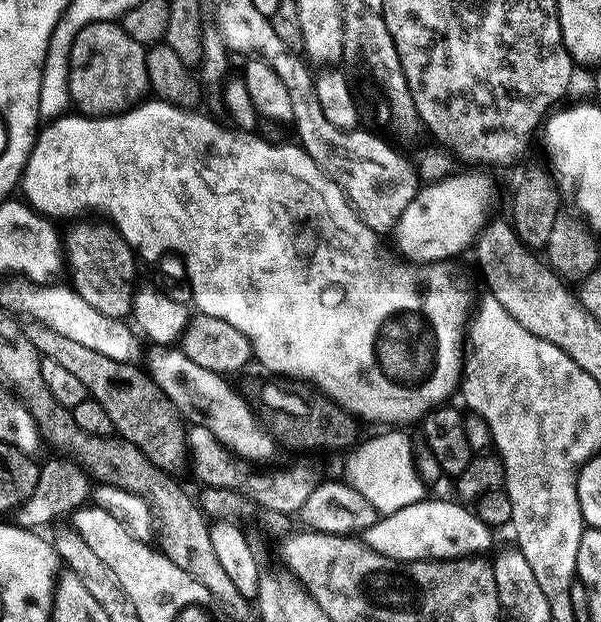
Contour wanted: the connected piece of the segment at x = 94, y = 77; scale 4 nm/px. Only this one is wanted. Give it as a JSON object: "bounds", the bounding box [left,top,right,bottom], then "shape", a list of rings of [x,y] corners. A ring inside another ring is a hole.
{"bounds":[68,20,150,118],"shape":[[[105,20],[84,26],[84,30],[76,34],[76,42],[72,42],[68,70],[71,105],[81,115],[97,118],[113,116],[143,103],[150,92],[146,49],[147,45],[126,33],[121,23]]]}

